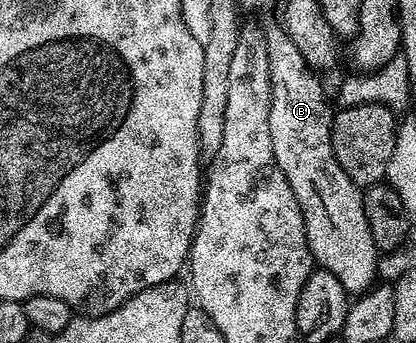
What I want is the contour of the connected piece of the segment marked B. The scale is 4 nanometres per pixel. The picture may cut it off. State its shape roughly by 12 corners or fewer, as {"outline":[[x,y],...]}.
{"outline":[[269,29],[270,144],[313,263],[349,295],[378,251],[319,77]]}

